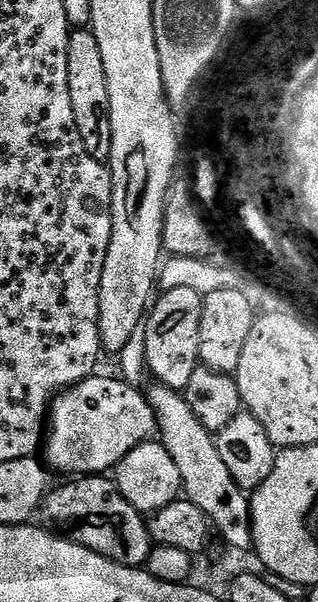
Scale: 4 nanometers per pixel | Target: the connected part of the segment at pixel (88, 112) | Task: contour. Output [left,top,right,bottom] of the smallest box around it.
[66,30,112,161]

